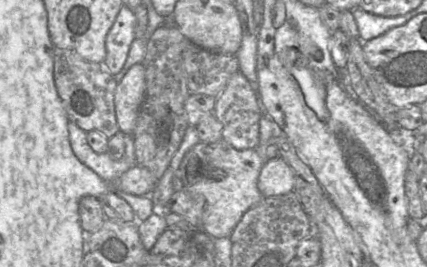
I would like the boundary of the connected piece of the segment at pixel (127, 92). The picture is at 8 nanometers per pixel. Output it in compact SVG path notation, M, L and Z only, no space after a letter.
M142 63L134 64L117 84L114 95L116 119L120 131L125 134L132 135L134 131L145 88Z

